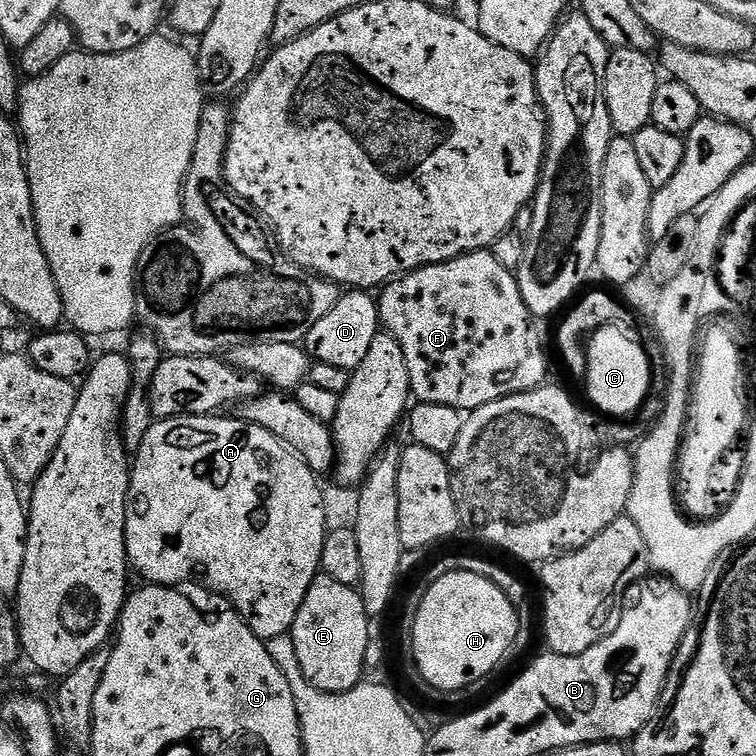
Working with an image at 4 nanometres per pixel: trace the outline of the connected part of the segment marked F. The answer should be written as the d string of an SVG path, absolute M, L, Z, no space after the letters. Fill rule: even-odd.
M491 250L479 252L467 252L465 256L459 256L453 260L447 260L441 264L431 264L425 268L419 268L417 272L408 272L381 287L378 292L378 307L380 309L380 322L383 331L388 332L402 346L402 354L406 354L406 366L410 374L411 395L421 404L437 404L438 406L450 406L456 408L462 414L471 414L477 408L486 406L490 402L498 402L507 396L513 396L519 392L529 392L541 387L548 376L548 360L540 349L540 336L536 333L534 317L528 311L526 302L522 298L522 290L516 281L515 272L506 270L498 258L494 258Z

